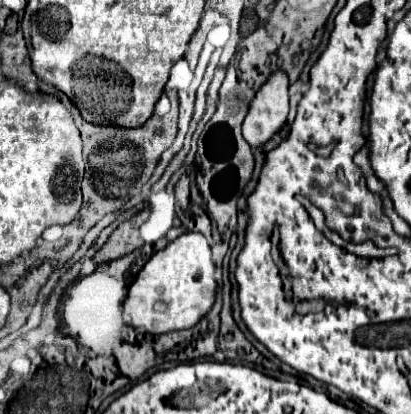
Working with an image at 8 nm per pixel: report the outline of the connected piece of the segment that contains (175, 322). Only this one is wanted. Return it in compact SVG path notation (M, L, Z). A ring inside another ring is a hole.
M185 232L177 240L169 242L163 250L155 252L139 270L125 298L123 318L131 328L145 330L149 334L187 330L211 312L215 292L217 280L211 246L199 232Z

